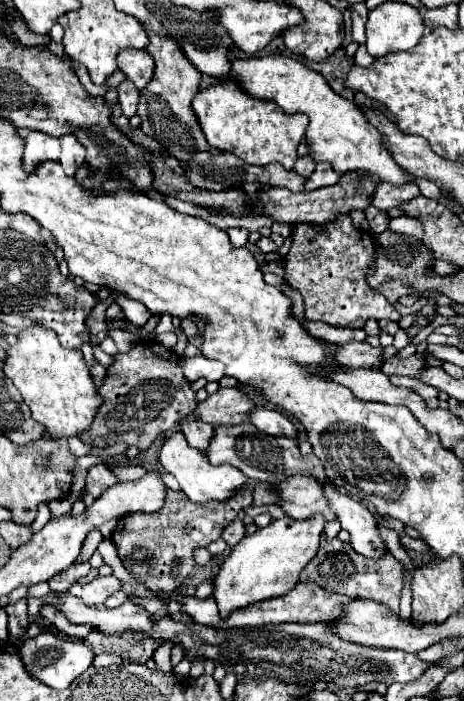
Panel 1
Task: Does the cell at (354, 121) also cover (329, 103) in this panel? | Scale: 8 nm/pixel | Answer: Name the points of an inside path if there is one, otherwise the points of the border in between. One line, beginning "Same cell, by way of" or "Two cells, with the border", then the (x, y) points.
Same cell, by way of (338, 119)

